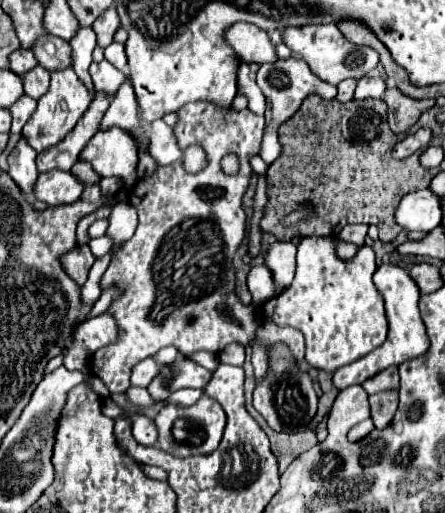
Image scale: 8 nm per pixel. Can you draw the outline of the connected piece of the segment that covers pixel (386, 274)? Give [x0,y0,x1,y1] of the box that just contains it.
[333,264,429,390]

